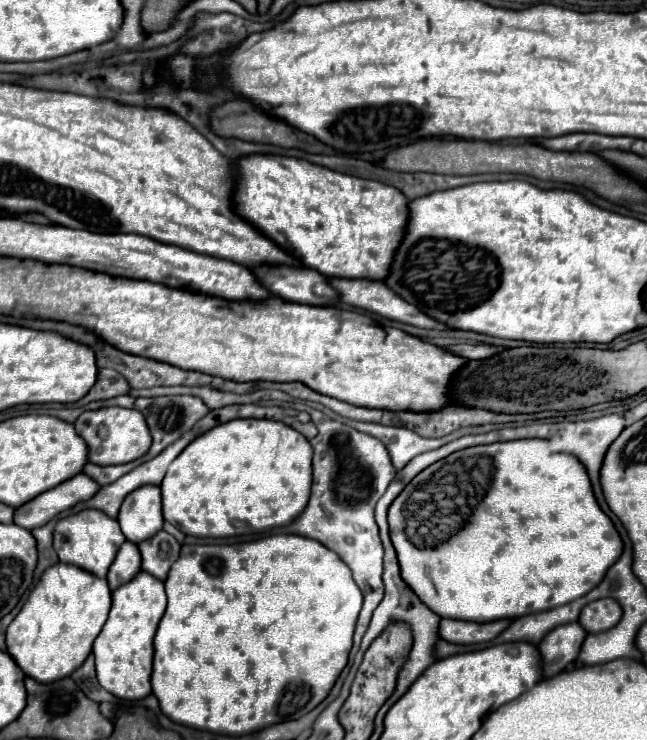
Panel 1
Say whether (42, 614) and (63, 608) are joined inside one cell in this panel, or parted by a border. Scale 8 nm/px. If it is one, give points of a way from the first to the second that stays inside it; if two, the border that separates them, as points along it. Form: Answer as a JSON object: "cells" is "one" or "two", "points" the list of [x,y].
{"cells":"one","points":[[52,615]]}

